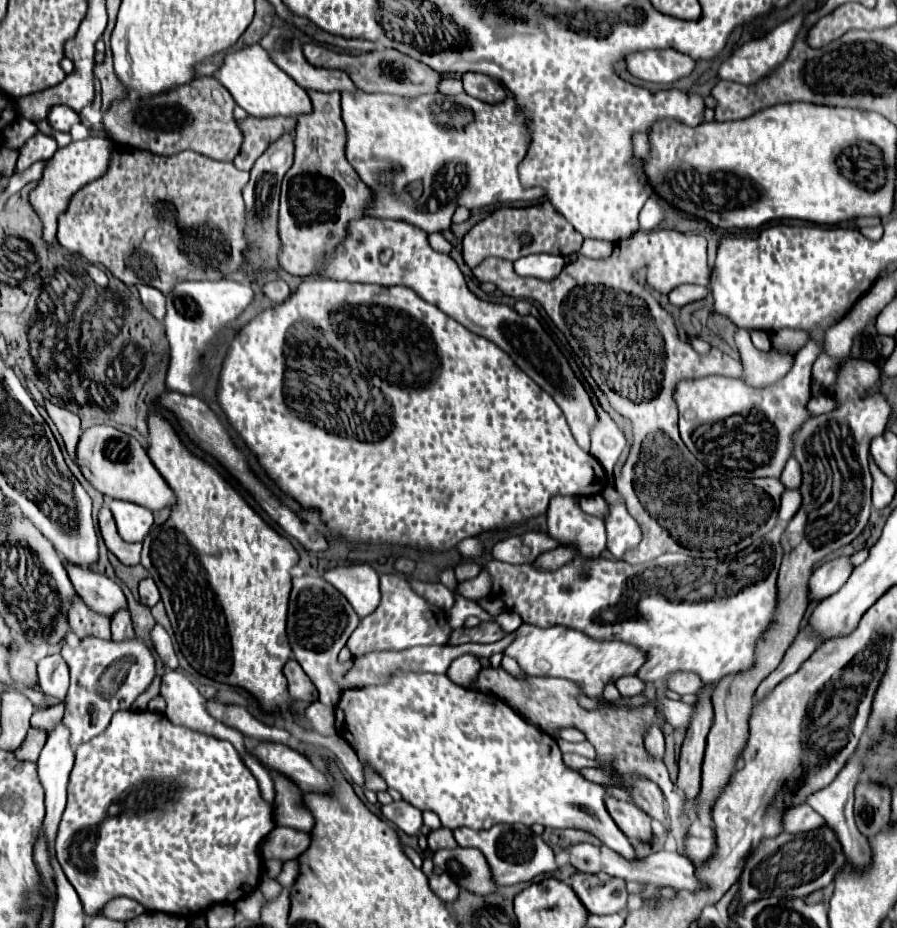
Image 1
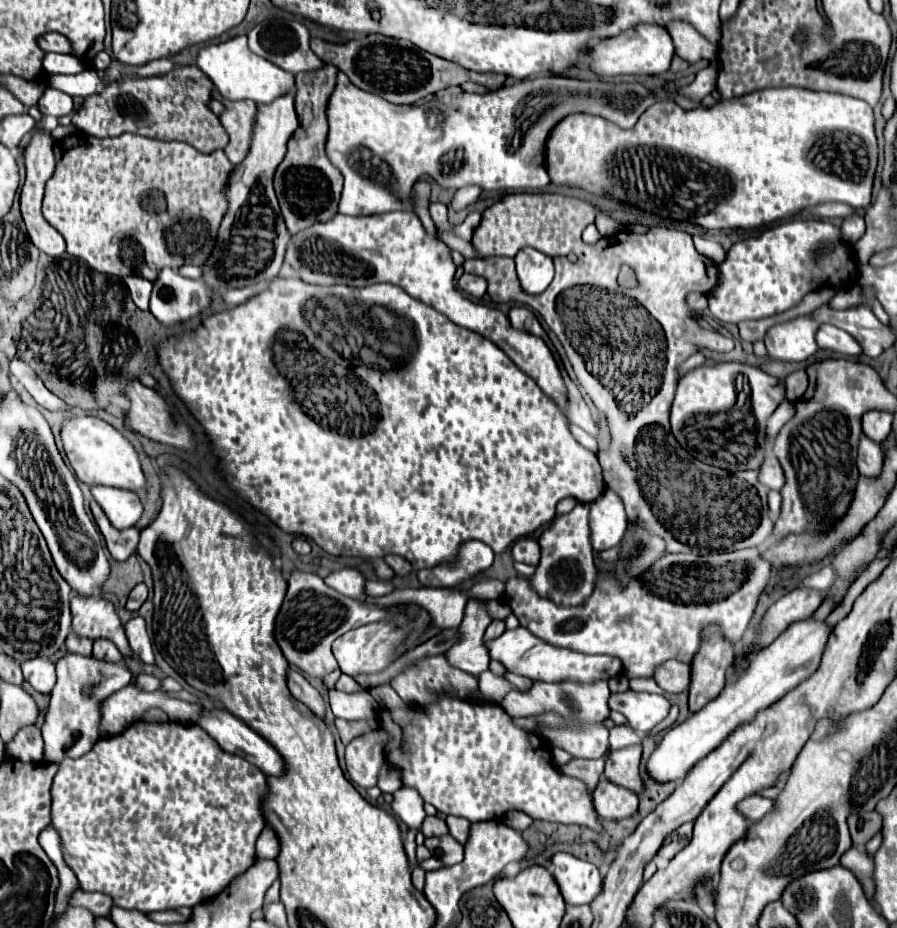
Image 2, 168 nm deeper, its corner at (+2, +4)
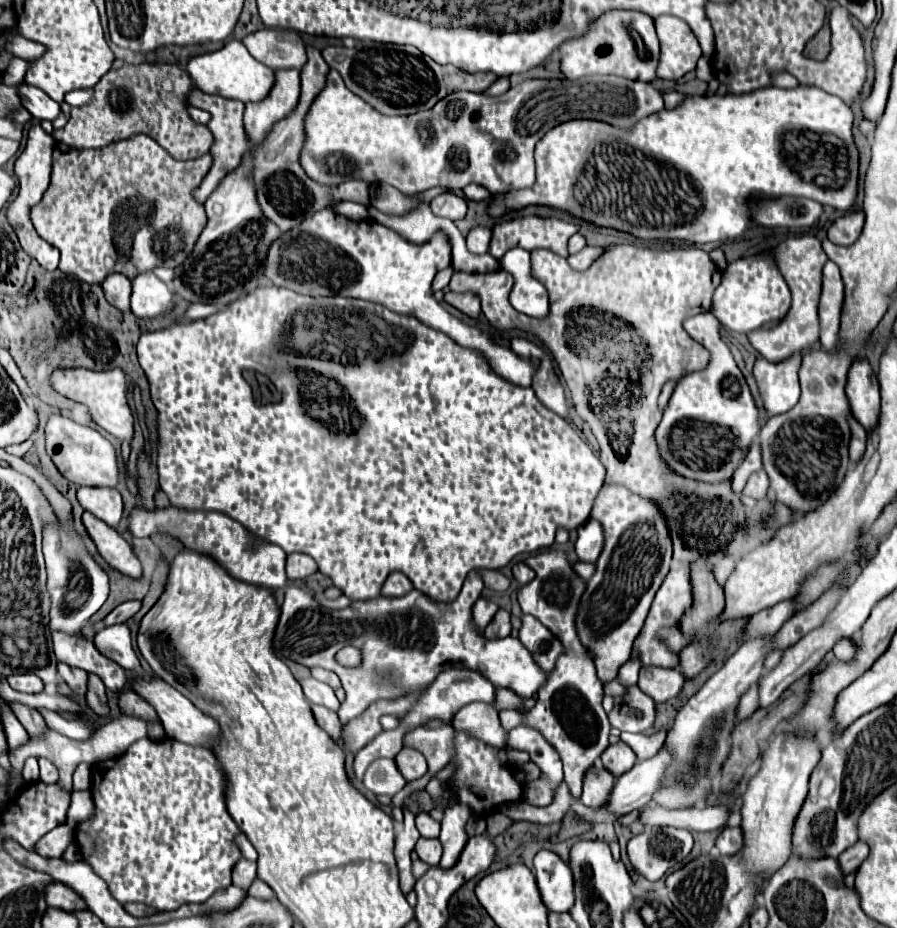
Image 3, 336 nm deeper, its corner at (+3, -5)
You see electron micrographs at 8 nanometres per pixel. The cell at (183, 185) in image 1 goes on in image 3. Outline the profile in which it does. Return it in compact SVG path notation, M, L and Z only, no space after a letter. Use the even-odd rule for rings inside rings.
M134 134L98 150L76 150L56 144L50 186L44 198L30 210L30 220L38 236L60 250L58 270L88 284L100 284L108 272L136 276L158 266L176 268L190 256L206 222L204 206L194 200L192 190L202 182L210 164L210 154L184 162L174 160L146 134Z

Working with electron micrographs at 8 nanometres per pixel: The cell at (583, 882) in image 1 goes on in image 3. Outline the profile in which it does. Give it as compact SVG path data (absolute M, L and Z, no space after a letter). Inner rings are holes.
M540 850L534 856L532 870L546 908L552 912L568 912L570 904L574 904L574 880L568 864L554 852Z

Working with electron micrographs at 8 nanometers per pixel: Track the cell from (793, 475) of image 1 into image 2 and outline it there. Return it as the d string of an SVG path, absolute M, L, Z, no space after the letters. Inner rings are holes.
M767 451L765 455L765 463L761 467L761 479L763 479L763 485L767 485L769 489L779 491L785 485L785 473L773 451Z

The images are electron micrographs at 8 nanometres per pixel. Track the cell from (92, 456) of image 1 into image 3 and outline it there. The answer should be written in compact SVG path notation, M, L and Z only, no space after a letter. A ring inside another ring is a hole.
M50 414L44 434L46 434L46 452L66 480L78 486L116 486L118 482L116 452L100 432L96 432L94 428L76 424L66 416Z

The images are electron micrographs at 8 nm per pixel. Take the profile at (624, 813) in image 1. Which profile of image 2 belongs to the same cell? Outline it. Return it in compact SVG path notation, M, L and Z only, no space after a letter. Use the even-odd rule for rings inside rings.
M603 779L595 789L595 809L603 819L619 821L633 817L639 811L639 799L633 791L627 791Z

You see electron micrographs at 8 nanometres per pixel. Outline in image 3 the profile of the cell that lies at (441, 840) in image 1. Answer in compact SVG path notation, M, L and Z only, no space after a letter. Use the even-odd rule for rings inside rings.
M426 812L416 814L416 828L418 828L420 836L424 836L424 838L438 838L438 834L440 834L440 822L436 822Z

